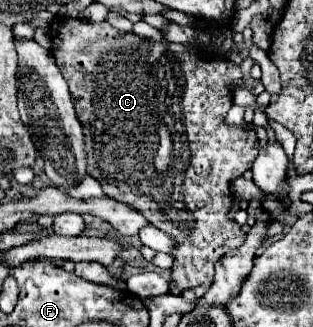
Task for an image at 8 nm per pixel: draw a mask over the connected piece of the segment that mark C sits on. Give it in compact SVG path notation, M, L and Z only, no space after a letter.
M54 17L50 23L50 33L52 33L52 55L58 61L58 69L64 75L70 95L74 99L74 109L78 115L78 121L82 123L84 131L84 149L86 149L86 171L90 177L94 177L100 185L102 191L122 203L132 205L136 211L140 211L152 225L162 229L164 233L170 233L170 237L178 243L176 251L172 251L172 281L170 281L170 293L172 295L182 295L184 289L198 287L198 285L210 285L214 281L214 263L228 253L230 249L236 249L244 243L244 231L240 229L238 223L230 219L230 209L234 205L234 195L232 195L232 181L240 177L244 171L248 171L254 163L254 157L258 155L258 141L256 131L253 129L243 129L226 125L224 117L230 111L232 103L232 87L236 81L242 79L242 69L240 65L222 59L222 55L212 55L212 53L192 53L188 51L186 45L176 45L176 43L160 43L160 41L150 41L144 37L138 37L136 33L124 33L114 29L110 23L92 23L84 19L72 19L72 17Z

